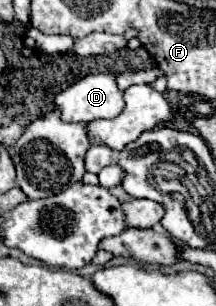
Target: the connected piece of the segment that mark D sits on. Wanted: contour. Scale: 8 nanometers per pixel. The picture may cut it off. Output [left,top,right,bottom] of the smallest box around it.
[53,74,123,122]

